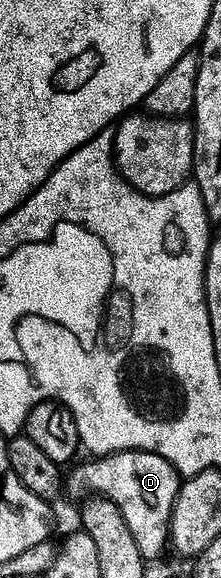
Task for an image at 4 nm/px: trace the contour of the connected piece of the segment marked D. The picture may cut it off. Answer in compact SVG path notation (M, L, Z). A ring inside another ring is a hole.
M113 452L111 456L90 458L87 464L79 468L71 467L64 480L67 493L74 496L102 497L115 504L123 515L128 530L132 530L132 538L136 538L136 546L143 560L154 562L163 554L170 544L170 519L178 491L184 483L174 465L169 464L154 452Z

